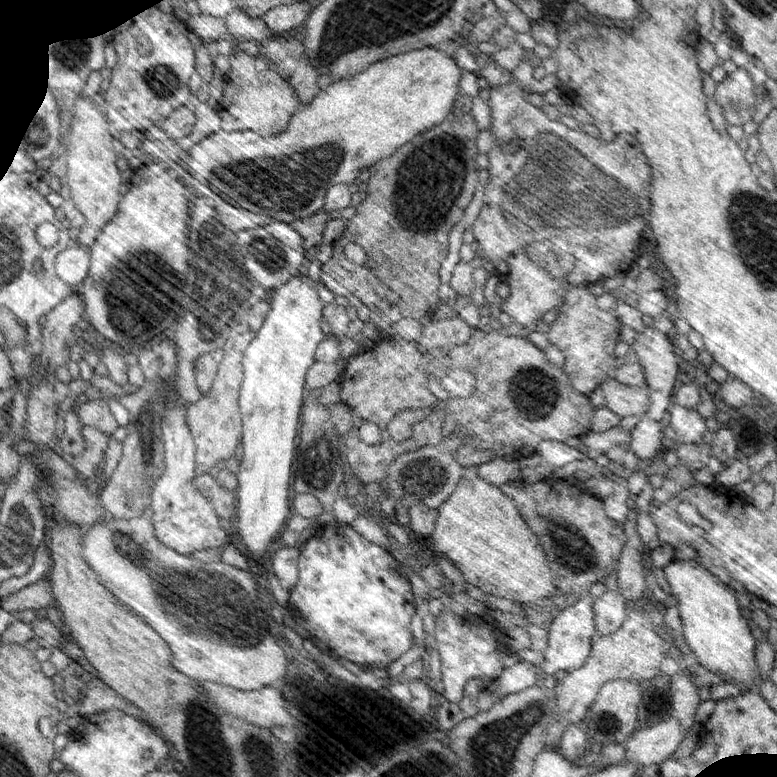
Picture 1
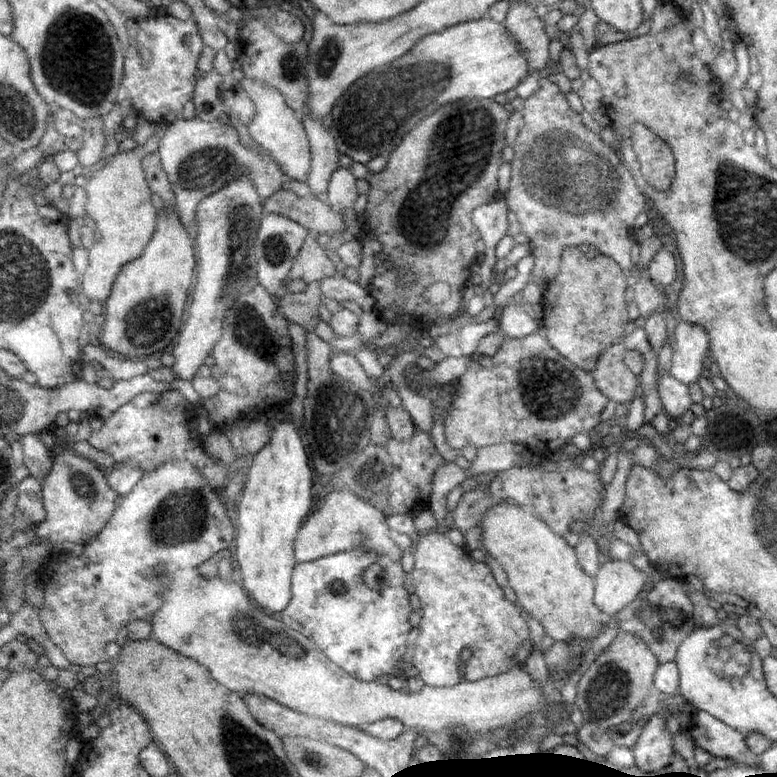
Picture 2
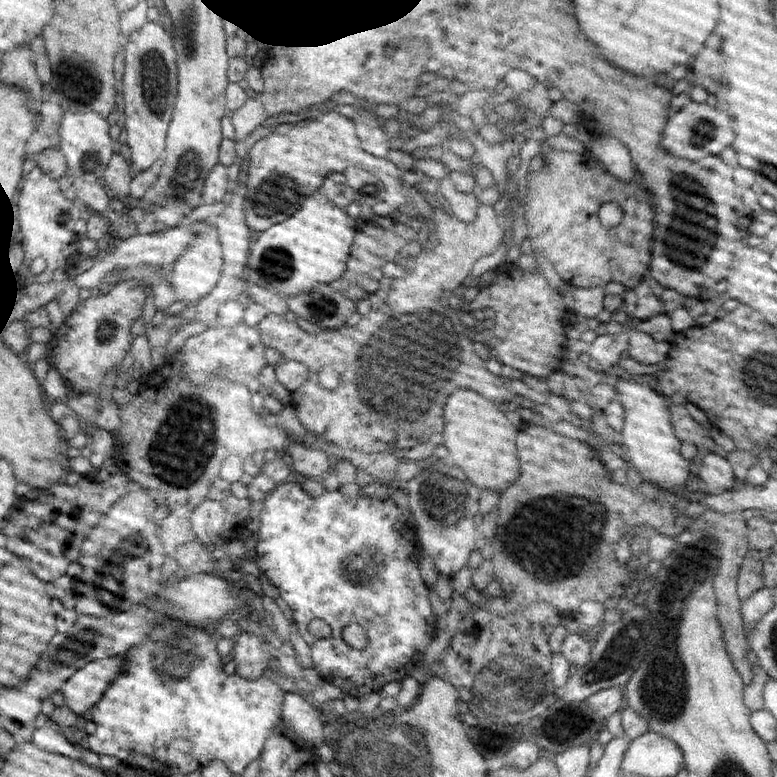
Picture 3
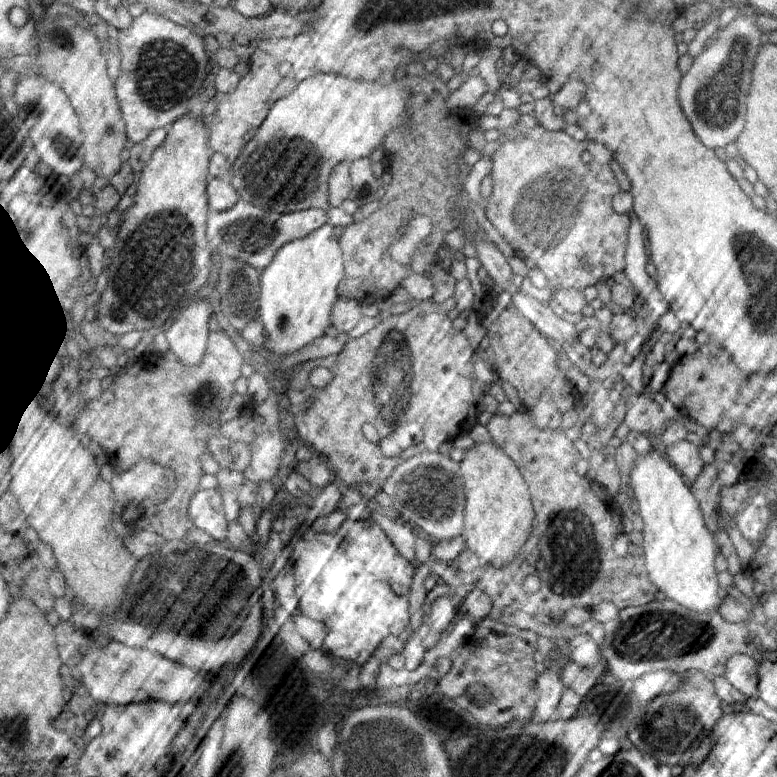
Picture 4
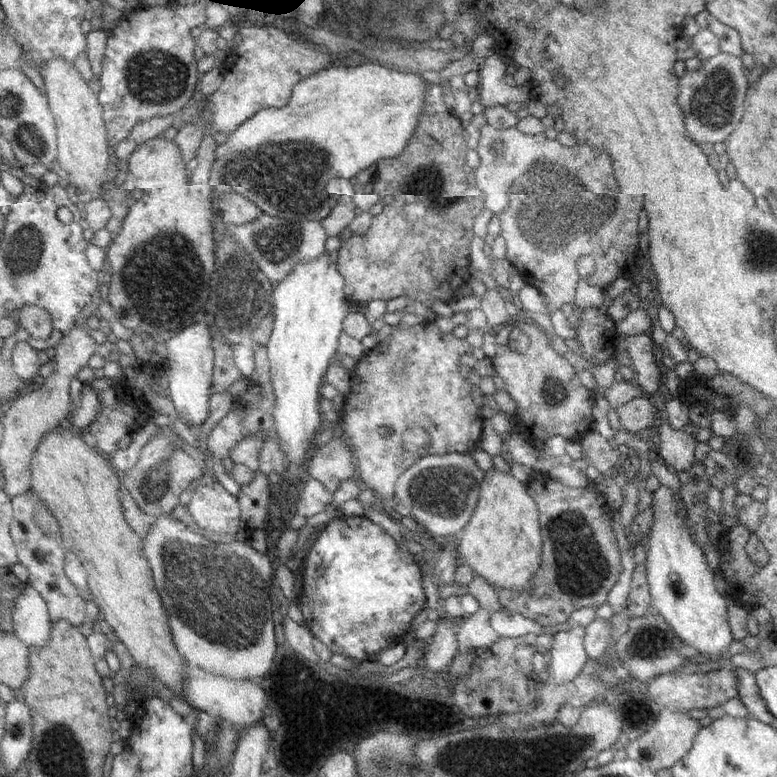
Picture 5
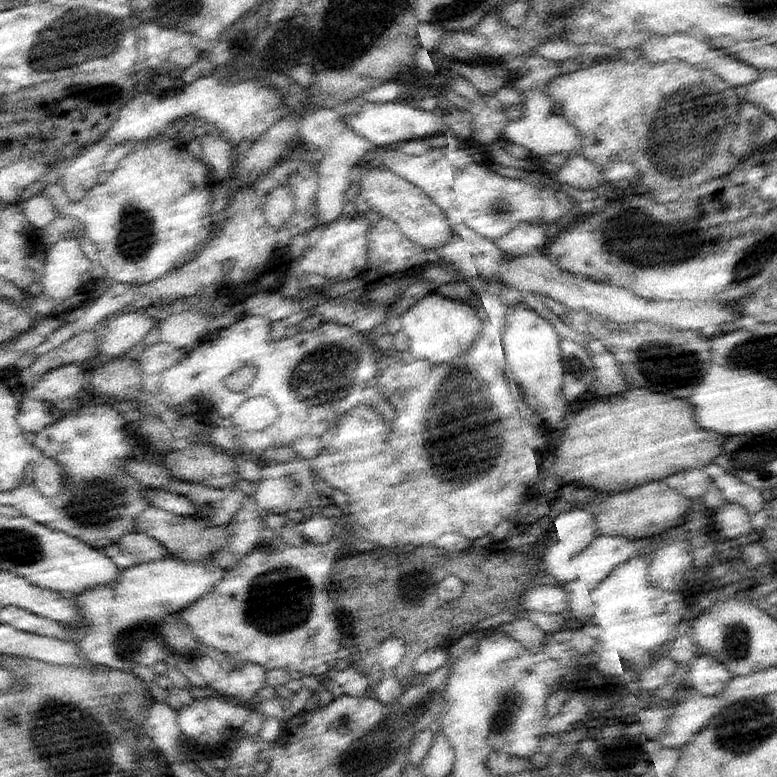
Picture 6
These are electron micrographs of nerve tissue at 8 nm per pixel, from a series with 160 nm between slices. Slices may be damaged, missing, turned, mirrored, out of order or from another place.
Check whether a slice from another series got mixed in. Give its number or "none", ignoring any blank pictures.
6

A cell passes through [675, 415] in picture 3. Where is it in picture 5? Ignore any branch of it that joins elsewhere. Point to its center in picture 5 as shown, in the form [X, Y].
[638, 415]

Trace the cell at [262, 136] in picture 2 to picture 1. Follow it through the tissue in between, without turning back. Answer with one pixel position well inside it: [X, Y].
[257, 98]

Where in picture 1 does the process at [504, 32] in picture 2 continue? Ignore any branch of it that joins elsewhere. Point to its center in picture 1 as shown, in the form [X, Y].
[359, 120]

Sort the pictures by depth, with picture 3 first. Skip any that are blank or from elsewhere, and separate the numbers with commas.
3, 4, 5, 1, 2

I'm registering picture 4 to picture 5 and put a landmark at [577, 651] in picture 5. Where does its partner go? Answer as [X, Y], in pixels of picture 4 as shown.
[571, 650]

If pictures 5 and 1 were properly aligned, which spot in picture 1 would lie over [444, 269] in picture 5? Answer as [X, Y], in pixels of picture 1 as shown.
[423, 269]

